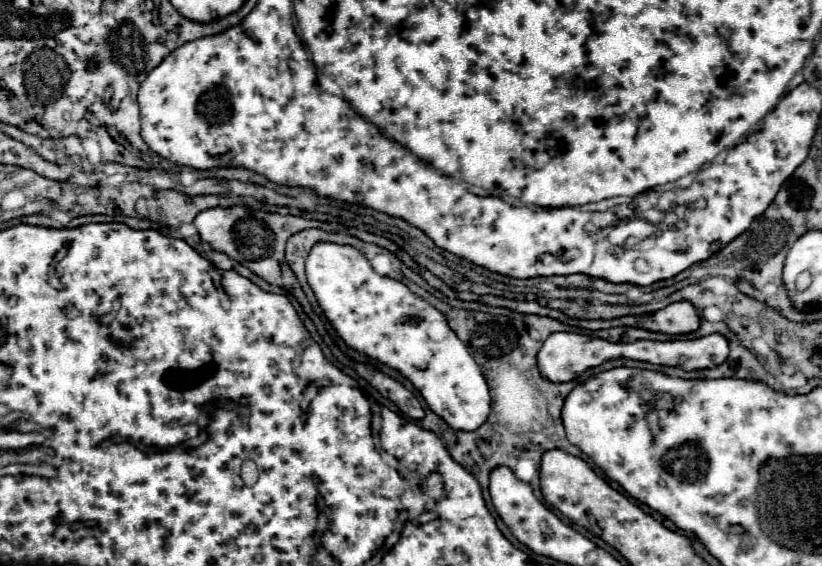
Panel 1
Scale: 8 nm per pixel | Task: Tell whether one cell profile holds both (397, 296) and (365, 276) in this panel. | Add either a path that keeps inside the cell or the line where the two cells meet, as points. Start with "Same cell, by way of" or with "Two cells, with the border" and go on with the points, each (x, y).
Same cell, by way of (374, 278)

